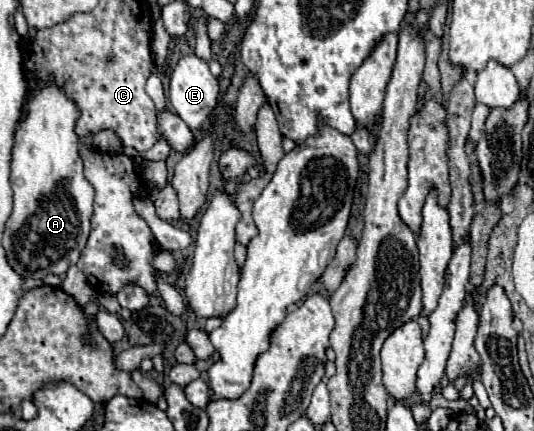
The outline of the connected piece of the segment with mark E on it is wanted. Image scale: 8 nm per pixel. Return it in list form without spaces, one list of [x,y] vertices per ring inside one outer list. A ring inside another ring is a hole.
[[[195,54],[181,58],[171,74],[171,86],[169,86],[169,100],[175,108],[175,112],[179,114],[179,118],[191,130],[199,130],[203,126],[203,122],[209,118],[211,110],[215,108],[217,98],[219,98],[219,84],[217,84],[217,78],[209,72],[207,62],[203,62]]]

